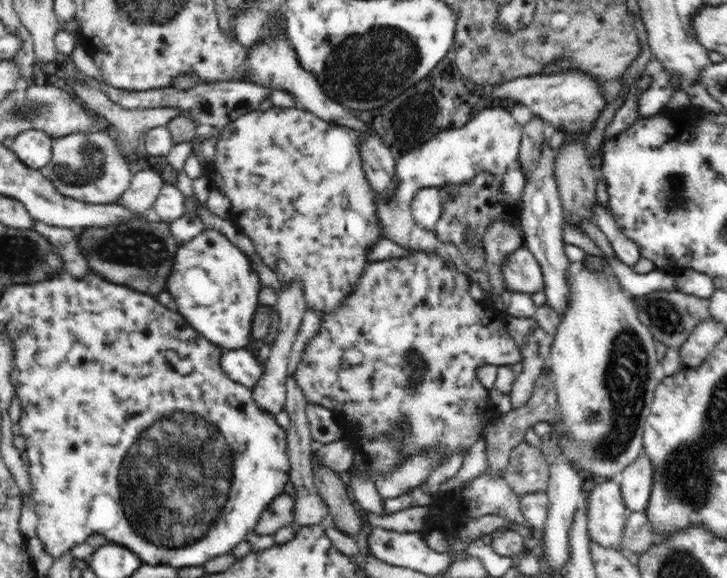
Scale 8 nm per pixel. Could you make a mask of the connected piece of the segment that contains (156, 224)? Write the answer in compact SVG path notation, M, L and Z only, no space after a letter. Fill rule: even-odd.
M138 217L122 224L81 229L77 236L77 244L88 260L91 273L99 275L110 283L124 284L124 287L128 289L145 294L150 292L152 296L156 296L158 292L162 292L166 288L166 278L170 274L170 266L174 264L172 260L179 247L170 233L169 225L169 223L157 219L143 220L142 217ZM108 234L116 234L118 238L116 236L110 238ZM136 276L142 276L142 278L146 276L148 286L134 286Z

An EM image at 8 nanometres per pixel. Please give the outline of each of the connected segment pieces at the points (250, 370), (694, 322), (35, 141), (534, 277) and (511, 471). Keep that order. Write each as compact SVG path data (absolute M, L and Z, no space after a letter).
M224 350L221 367L233 381L250 389L256 384L263 371L263 364L248 350Z
M681 291L652 292L636 298L635 302L638 318L650 330L655 341L676 350L682 347L695 327L701 324L700 322L704 322L706 318L711 316L708 299L685 294Z
M28 129L13 138L11 149L26 166L40 170L49 163L53 139L42 130Z
M523 246L505 258L502 266L504 287L509 293L533 295L544 292L544 277L537 258Z
M526 441L510 451L504 475L516 494L525 495L547 490L549 472L546 461L542 453Z

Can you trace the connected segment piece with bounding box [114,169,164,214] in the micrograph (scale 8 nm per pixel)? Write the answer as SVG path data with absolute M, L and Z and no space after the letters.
M152 169L140 170L132 175L130 186L114 203L127 208L130 212L135 212L135 214L152 211L163 186L164 180L158 172Z

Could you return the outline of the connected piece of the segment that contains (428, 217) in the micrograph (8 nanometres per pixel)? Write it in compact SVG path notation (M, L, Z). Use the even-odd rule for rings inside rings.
M437 187L418 189L410 203L414 221L427 231L434 230L443 207L441 193Z

